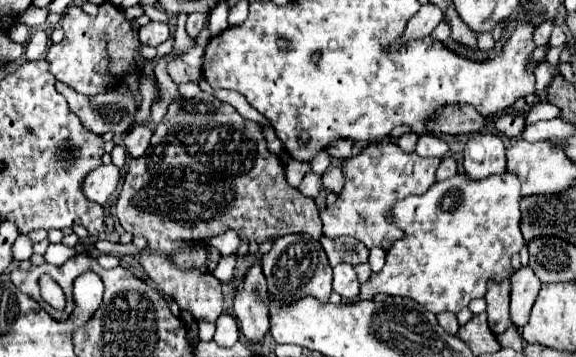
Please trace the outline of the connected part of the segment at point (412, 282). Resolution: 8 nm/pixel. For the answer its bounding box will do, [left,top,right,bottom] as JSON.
[361,173,525,315]

